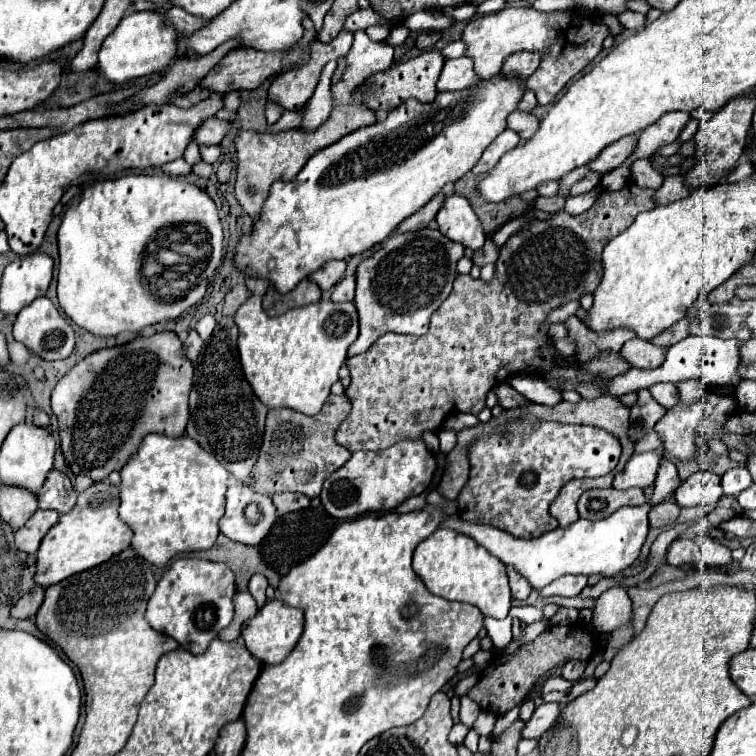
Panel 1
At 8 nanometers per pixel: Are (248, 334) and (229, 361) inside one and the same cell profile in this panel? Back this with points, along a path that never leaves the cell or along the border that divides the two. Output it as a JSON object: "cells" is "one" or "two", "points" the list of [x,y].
{"cells":"two","points":[[233,318],[238,327],[237,349],[239,350],[240,362],[246,380],[253,388],[255,395],[268,408]]}

